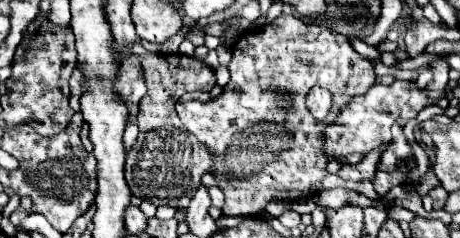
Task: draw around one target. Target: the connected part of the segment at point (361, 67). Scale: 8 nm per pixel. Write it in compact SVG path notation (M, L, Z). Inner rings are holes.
M279 16L271 26L263 26L261 32L247 32L247 34L243 34L241 38L237 38L235 48L233 48L233 58L231 58L231 62L229 62L229 72L231 72L231 84L229 84L217 98L211 98L211 100L207 100L207 102L185 100L185 102L177 102L177 106L175 106L175 108L177 108L177 114L179 114L179 118L181 118L181 122L185 124L185 128L187 128L191 134L195 134L197 140L199 140L201 144L207 146L209 154L213 154L213 176L215 176L217 186L223 190L223 196L225 196L223 212L227 212L227 216L257 216L257 214L265 212L265 206L267 206L271 200L295 202L295 200L299 200L299 198L309 198L309 196L313 196L315 192L323 190L321 180L327 176L327 170L325 170L325 166L327 166L327 156L321 152L321 144L323 144L321 132L325 130L327 124L325 124L325 122L321 122L321 124L319 124L319 122L313 122L311 112L309 112L307 106L305 106L305 98L307 98L307 94L309 94L309 90L311 90L313 86L323 86L323 88L331 90L333 108L335 108L333 112L341 112L341 108L345 108L345 104L351 100L351 96L363 94L363 92L367 92L367 90L375 84L375 72L373 72L371 60L367 60L367 58L363 58L361 54L357 54L357 52L351 48L347 36L345 36L341 30L337 30L335 26L333 26L333 28L329 28L329 26L315 26L315 24L305 24L303 20L299 20L299 18L295 18L295 16ZM263 76L273 76L271 80L273 80L275 84L281 82L281 88L289 88L291 92L295 92L295 94L293 94L293 112L283 112L283 110L279 110L279 108L275 106L275 92L273 92L275 86L273 86L273 84L267 86L267 82L263 80Z

